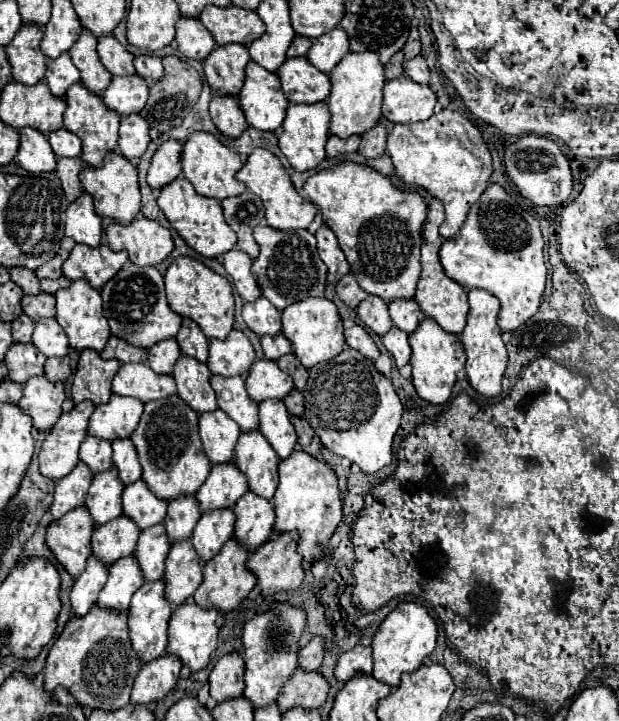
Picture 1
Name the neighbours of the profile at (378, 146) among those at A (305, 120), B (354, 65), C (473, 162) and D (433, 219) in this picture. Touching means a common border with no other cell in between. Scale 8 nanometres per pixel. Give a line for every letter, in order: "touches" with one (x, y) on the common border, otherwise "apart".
A: apart
B: touches (371, 129)
C: touches (386, 144)
D: apart

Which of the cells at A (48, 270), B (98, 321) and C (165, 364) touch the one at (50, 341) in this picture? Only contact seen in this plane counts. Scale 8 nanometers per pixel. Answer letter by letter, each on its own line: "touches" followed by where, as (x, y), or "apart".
A: apart
B: touches (63, 332)
C: apart

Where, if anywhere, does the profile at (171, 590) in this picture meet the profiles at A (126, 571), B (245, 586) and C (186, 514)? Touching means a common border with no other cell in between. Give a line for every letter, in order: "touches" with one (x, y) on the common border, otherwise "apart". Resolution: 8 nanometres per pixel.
A: apart
B: touches (200, 582)
C: touches (179, 541)

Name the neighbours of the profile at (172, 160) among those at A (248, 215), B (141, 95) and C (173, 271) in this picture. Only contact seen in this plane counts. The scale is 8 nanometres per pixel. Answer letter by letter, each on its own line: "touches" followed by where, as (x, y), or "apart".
A: apart
B: apart
C: apart

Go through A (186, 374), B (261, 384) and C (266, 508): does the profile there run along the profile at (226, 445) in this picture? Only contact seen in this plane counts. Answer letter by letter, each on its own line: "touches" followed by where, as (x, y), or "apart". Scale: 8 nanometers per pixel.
A: touches (208, 412)
B: apart
C: apart

